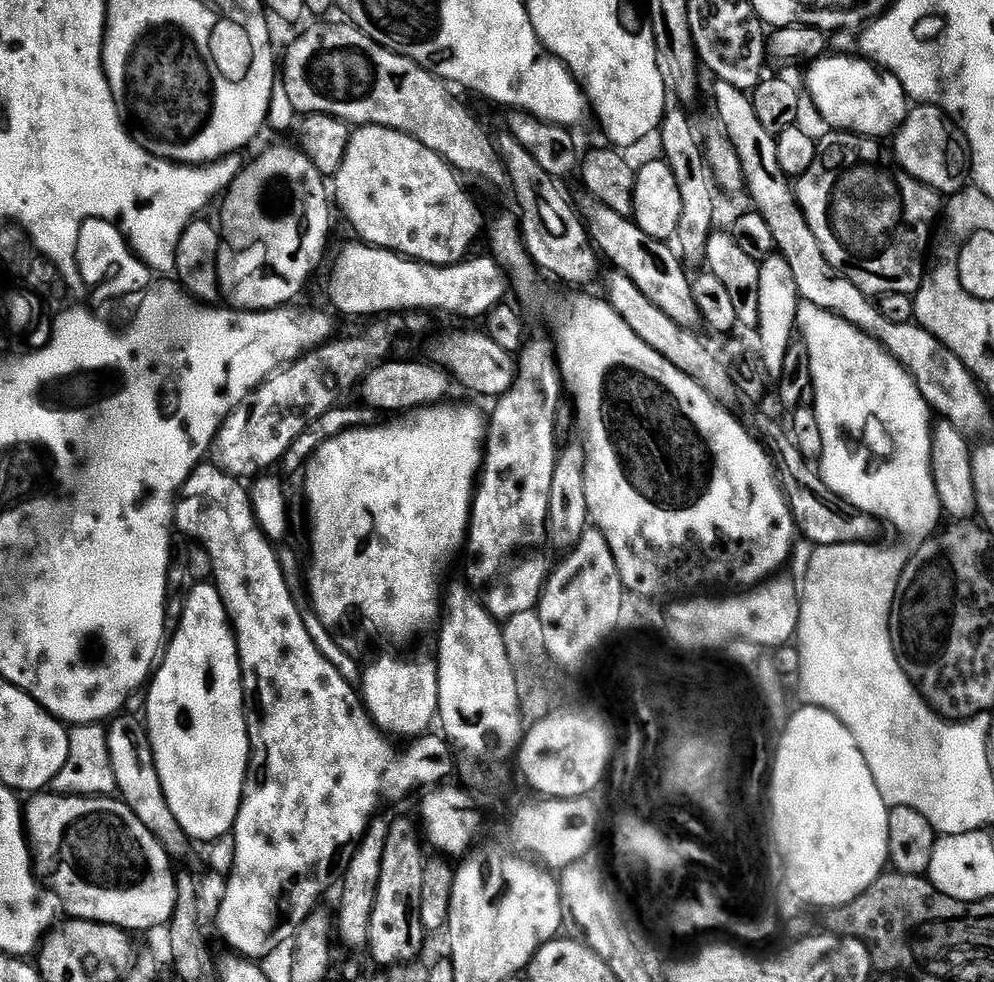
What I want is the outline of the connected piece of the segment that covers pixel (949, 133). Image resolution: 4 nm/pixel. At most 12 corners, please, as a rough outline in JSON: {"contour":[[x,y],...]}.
{"contour":[[917,103],[896,129],[899,167],[960,192],[970,149],[957,121]]}

